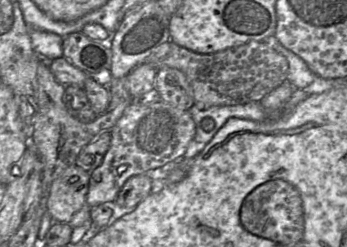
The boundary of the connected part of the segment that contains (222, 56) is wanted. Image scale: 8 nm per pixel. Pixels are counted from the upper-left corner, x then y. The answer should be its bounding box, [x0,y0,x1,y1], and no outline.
[144,40,288,109]

